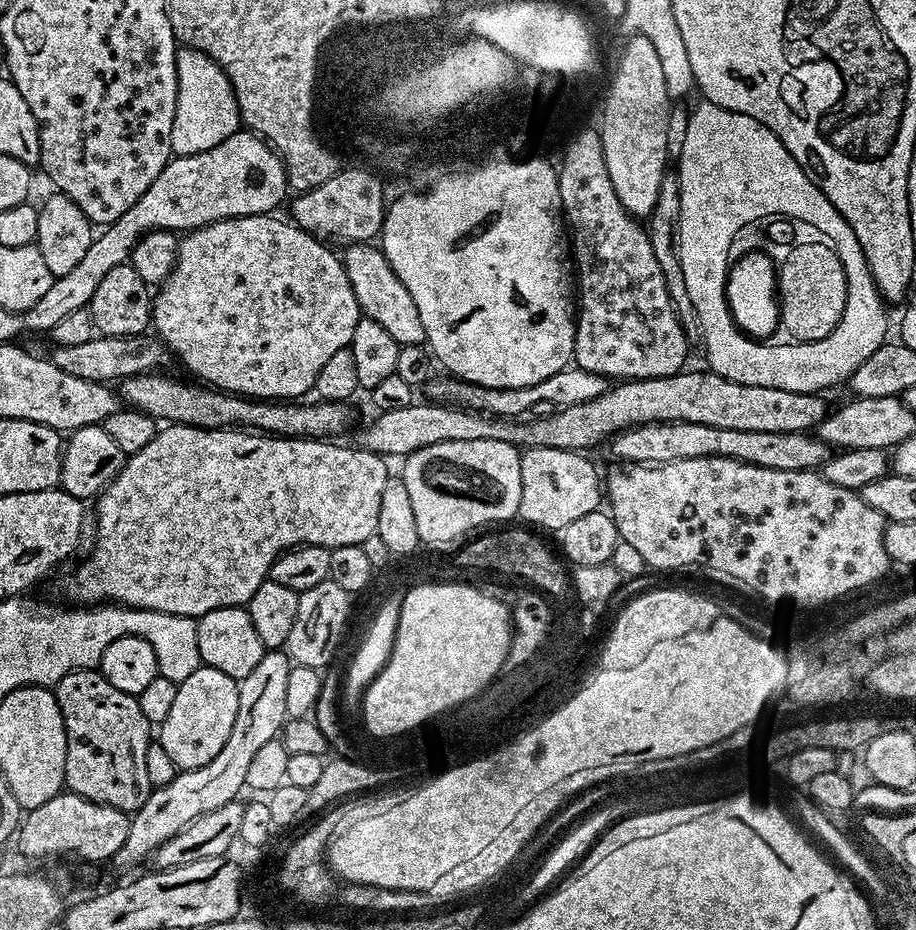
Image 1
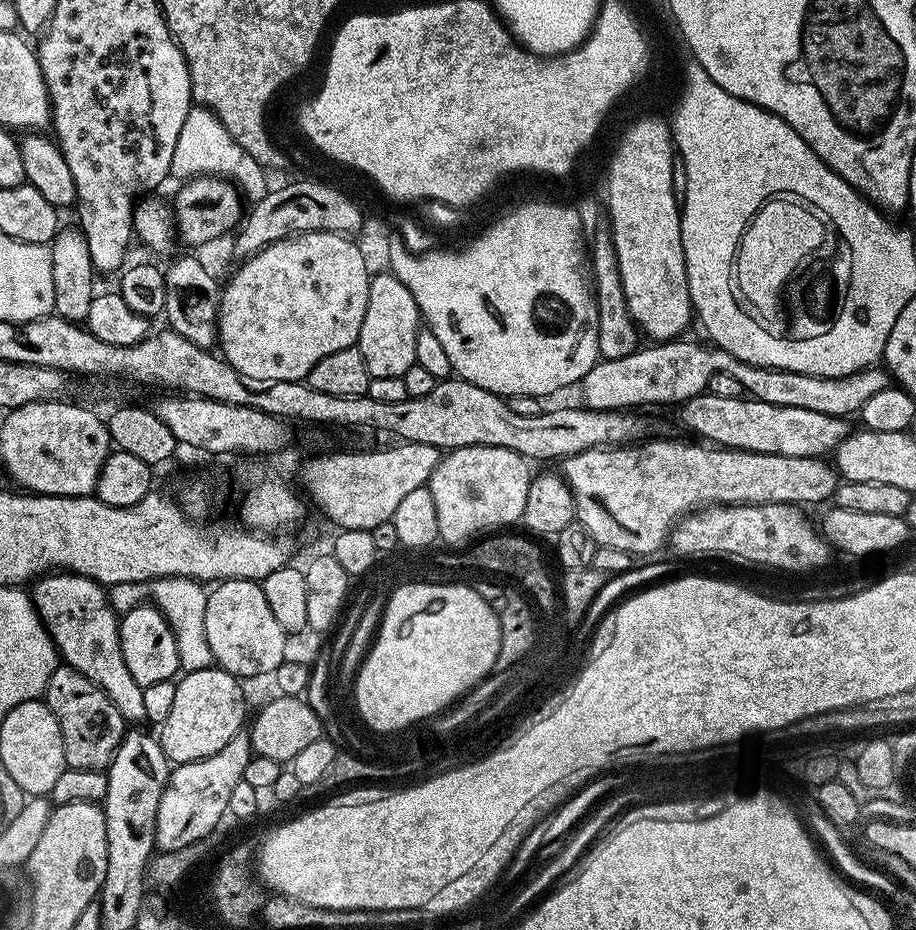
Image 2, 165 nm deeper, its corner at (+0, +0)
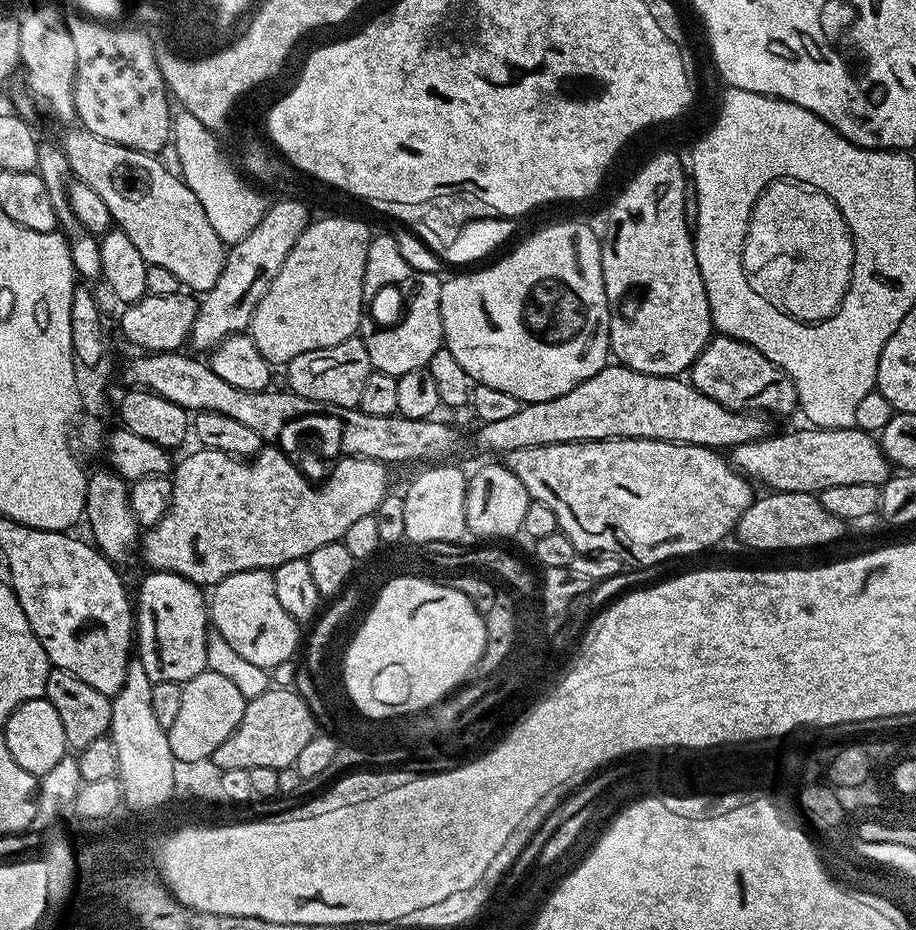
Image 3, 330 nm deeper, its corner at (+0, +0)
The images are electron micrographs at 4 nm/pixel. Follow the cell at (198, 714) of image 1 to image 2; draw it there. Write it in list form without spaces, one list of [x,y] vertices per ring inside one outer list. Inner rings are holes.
[[[215,666],[179,677],[170,718],[158,728],[161,748],[173,765],[206,758],[222,750],[230,738],[242,731],[246,716],[244,720],[244,692],[240,684],[237,677]]]

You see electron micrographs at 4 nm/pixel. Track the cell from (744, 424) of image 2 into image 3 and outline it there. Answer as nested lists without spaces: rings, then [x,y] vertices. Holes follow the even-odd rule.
[[[619,362],[609,363],[594,378],[586,378],[574,390],[558,398],[533,404],[521,403],[518,414],[499,422],[486,422],[477,427],[476,444],[484,452],[507,454],[514,450],[550,446],[551,444],[573,444],[579,440],[615,440],[638,438],[639,440],[665,440],[675,444],[701,444],[717,450],[731,450],[740,444],[763,440],[769,435],[769,417],[755,412],[735,412],[726,406],[718,406],[714,398],[706,398],[687,379],[675,376],[647,376],[638,370],[625,368]]]

